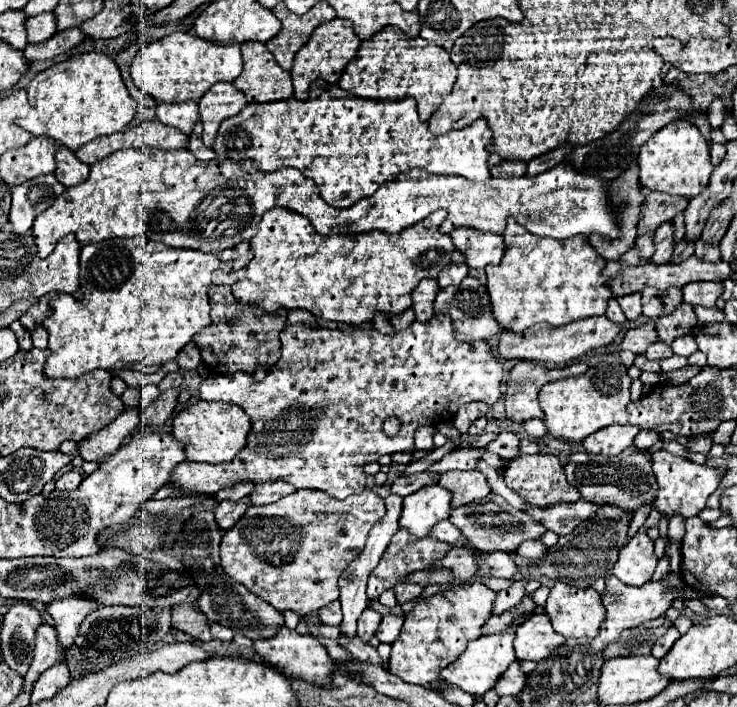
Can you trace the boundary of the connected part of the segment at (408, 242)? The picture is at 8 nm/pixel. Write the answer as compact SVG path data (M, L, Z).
M273 208L271 212L265 212L261 222L257 224L257 234L249 242L253 260L245 268L245 278L233 284L231 292L239 302L261 308L267 314L275 314L279 308L303 308L317 318L351 326L373 322L375 312L385 312L389 314L387 318L391 318L411 308L411 292L419 284L419 280L437 278L443 266L451 262L455 246L447 234L439 232L445 216L445 210L435 210L423 222L413 224L399 234L365 232L359 236L319 236L305 216L299 216L297 212L285 208Z

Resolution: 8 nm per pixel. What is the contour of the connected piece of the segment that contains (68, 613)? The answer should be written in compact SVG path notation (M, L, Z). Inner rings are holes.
M69 596L69 598L49 602L45 606L45 610L55 620L55 630L57 630L59 642L63 646L67 644L67 648L69 648L77 636L77 630L79 630L79 624L83 622L83 618L99 606L101 604L97 600L91 600L85 596Z

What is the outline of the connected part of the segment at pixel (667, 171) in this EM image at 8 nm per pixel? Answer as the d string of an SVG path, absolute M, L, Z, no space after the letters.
M675 120L655 132L655 136L651 136L651 140L647 140L647 144L643 144L643 148L639 150L637 162L643 188L683 196L689 200L703 192L703 188L707 188L707 180L713 172L707 142L703 140L697 126L693 126L691 122L687 124L685 120Z

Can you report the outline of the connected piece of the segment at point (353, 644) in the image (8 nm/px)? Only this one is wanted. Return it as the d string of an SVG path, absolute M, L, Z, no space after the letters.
M339 636L339 644L343 648L347 648L355 658L363 660L363 662L369 662L369 664L377 664L377 666L385 666L385 662L381 660L381 656L377 654L377 650L369 644L363 644L359 638L353 638L353 640L347 640L345 636Z

